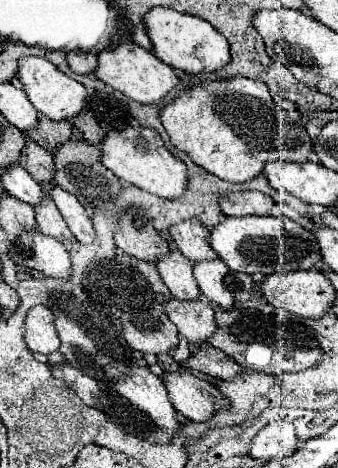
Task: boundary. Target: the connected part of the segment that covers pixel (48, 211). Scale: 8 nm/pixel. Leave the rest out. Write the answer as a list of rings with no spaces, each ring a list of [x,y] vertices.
[[[43,186],[45,190],[45,202],[41,202],[41,206],[35,208],[35,214],[37,214],[37,224],[39,224],[39,230],[55,240],[59,240],[61,244],[69,246],[73,244],[73,234],[71,230],[65,226],[65,220],[61,218],[57,206],[49,200],[49,186]]]

